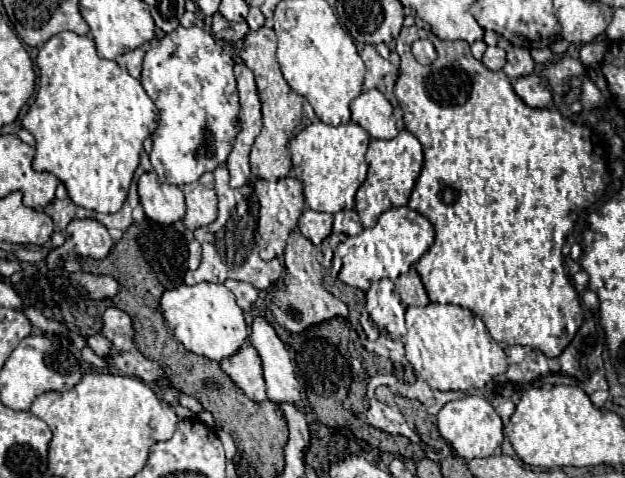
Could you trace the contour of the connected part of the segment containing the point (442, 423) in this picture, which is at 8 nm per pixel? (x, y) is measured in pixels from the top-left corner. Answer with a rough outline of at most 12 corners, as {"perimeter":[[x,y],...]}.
{"perimeter":[[479,395],[445,403],[441,437],[465,461],[503,441],[501,417]]}

